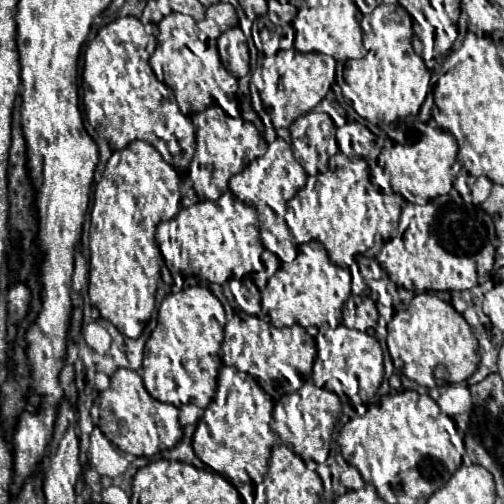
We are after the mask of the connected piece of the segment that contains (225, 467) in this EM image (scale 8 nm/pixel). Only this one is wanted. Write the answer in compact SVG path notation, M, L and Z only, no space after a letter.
M222 366L218 372L216 396L206 406L193 435L192 447L196 456L214 472L226 476L232 482L261 483L262 474L268 470L270 450L280 440L268 426L272 420L272 408L274 400L258 386L254 378L250 378L250 374L244 374L234 366Z

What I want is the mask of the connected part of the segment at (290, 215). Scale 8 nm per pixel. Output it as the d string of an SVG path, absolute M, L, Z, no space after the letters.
M338 152L329 159L328 165L334 172L328 170L324 174L308 176L306 186L288 202L286 224L296 245L318 240L336 266L350 268L358 256L372 258L380 252L386 240L398 236L404 198L400 194L388 196L382 188L374 186L368 164L362 158L348 158Z

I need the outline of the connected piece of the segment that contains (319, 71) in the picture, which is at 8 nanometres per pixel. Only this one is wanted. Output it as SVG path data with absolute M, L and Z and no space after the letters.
M263 42L260 70L252 73L251 82L258 89L264 105L269 105L272 124L276 131L289 128L300 116L310 112L330 90L335 80L336 61L324 54L304 54L294 48L281 50L279 42Z

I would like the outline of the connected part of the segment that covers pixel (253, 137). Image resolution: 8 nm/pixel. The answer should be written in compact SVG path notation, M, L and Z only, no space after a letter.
M220 106L206 108L192 116L196 126L196 149L188 167L188 178L198 198L218 200L228 190L230 176L238 174L246 166L246 158L260 158L266 152L266 140L258 134L254 124L242 118L230 118Z

